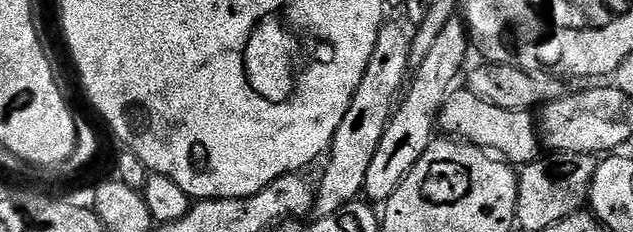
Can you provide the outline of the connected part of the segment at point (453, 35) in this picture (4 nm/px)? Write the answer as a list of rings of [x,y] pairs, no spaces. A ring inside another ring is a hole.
[[[453,17],[443,24],[443,32],[435,39],[431,52],[423,56],[423,64],[412,71],[403,97],[398,101],[393,115],[389,118],[387,128],[383,132],[383,140],[379,140],[379,148],[375,148],[375,160],[371,160],[371,168],[367,168],[364,197],[373,204],[388,202],[391,195],[403,184],[403,180],[419,164],[423,152],[434,142],[433,129],[438,129],[439,113],[444,107],[446,98],[454,89],[457,77],[466,69],[465,57],[471,54],[469,28],[460,17]]]

